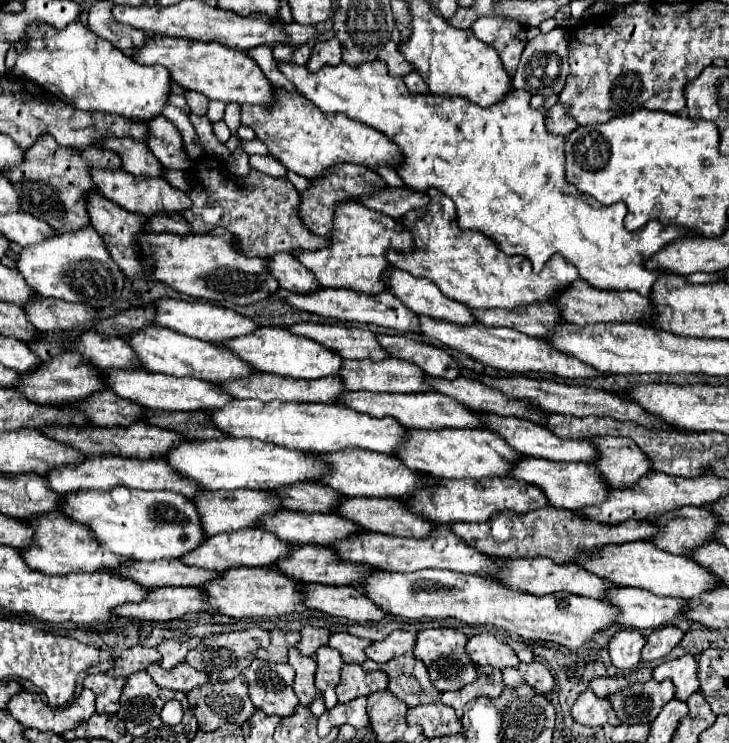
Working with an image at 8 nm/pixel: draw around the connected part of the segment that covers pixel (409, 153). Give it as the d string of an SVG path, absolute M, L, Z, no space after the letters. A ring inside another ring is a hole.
M381 60L359 66L341 62L339 66L323 66L319 72L309 72L307 66L291 62L277 62L277 66L285 78L323 112L345 112L349 118L383 132L403 152L403 162L395 172L407 188L417 192L437 188L455 202L457 224L461 230L483 232L501 252L527 256L533 262L535 272L539 272L555 252L561 252L591 286L601 290L635 290L641 296L649 296L653 282L663 272L645 270L643 264L647 256L657 254L675 238L697 236L693 230L663 226L657 220L647 222L647 226L637 232L629 232L623 226L627 214L623 202L603 206L569 184L565 180L565 138L549 136L545 128L545 110L531 108L531 96L527 96L527 92L511 90L511 96L507 96L503 104L495 104L495 108L475 108L475 104L467 104L467 100L411 94L401 78L391 78L387 74L387 66Z

